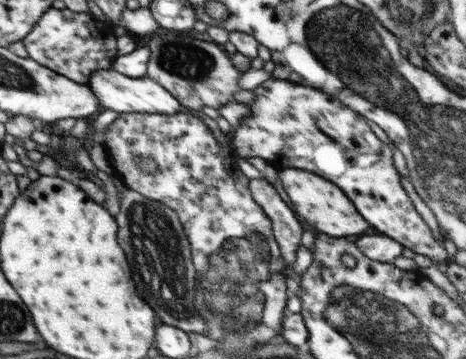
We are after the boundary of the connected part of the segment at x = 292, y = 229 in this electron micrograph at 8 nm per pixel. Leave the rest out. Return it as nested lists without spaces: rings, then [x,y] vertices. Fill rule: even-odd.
[[[261,178],[251,179],[249,191],[251,191],[253,200],[261,206],[265,214],[272,220],[275,240],[278,242],[281,256],[286,262],[285,280],[288,283],[297,278],[293,272],[293,262],[295,262],[296,252],[302,244],[303,227],[297,221],[295,213],[285,204],[283,198],[271,183],[261,180]]]

